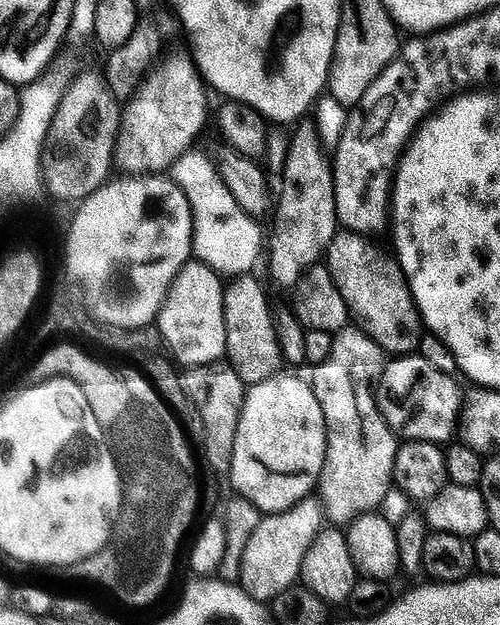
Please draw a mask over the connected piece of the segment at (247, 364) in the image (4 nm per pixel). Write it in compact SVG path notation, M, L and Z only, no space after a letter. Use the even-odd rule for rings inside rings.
M240 276L225 289L226 355L242 382L251 386L262 383L280 371L282 352L274 320L263 288L254 276Z

